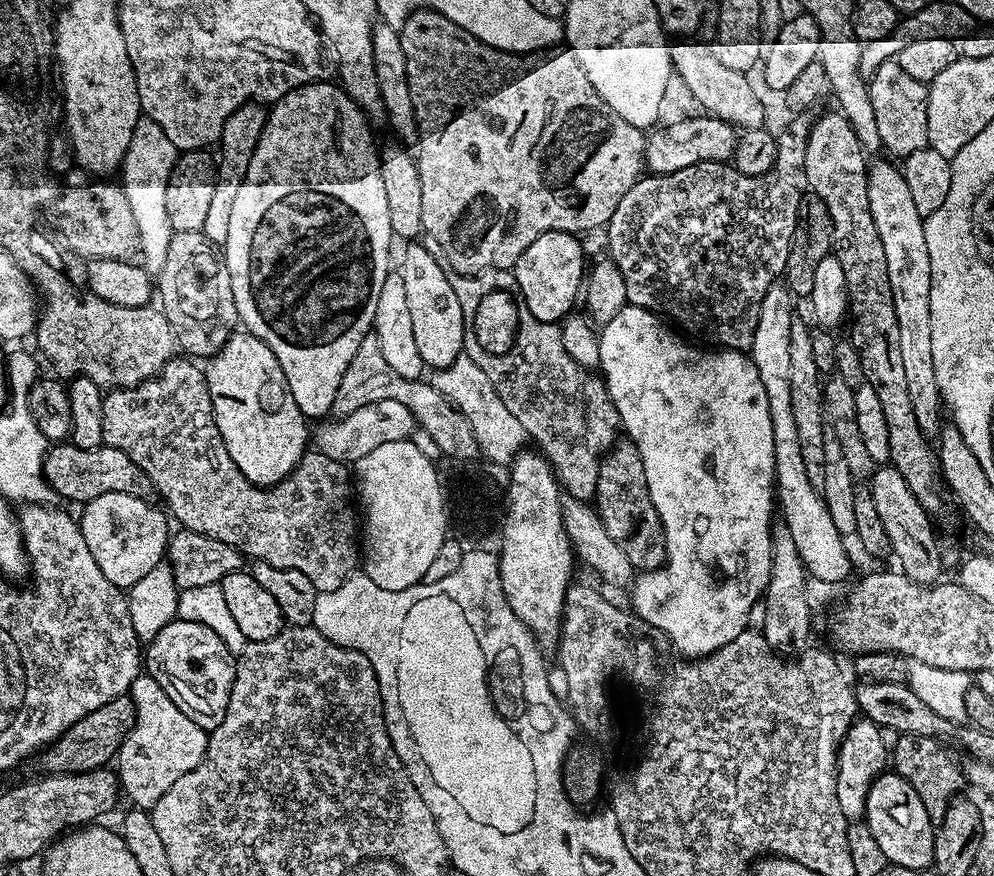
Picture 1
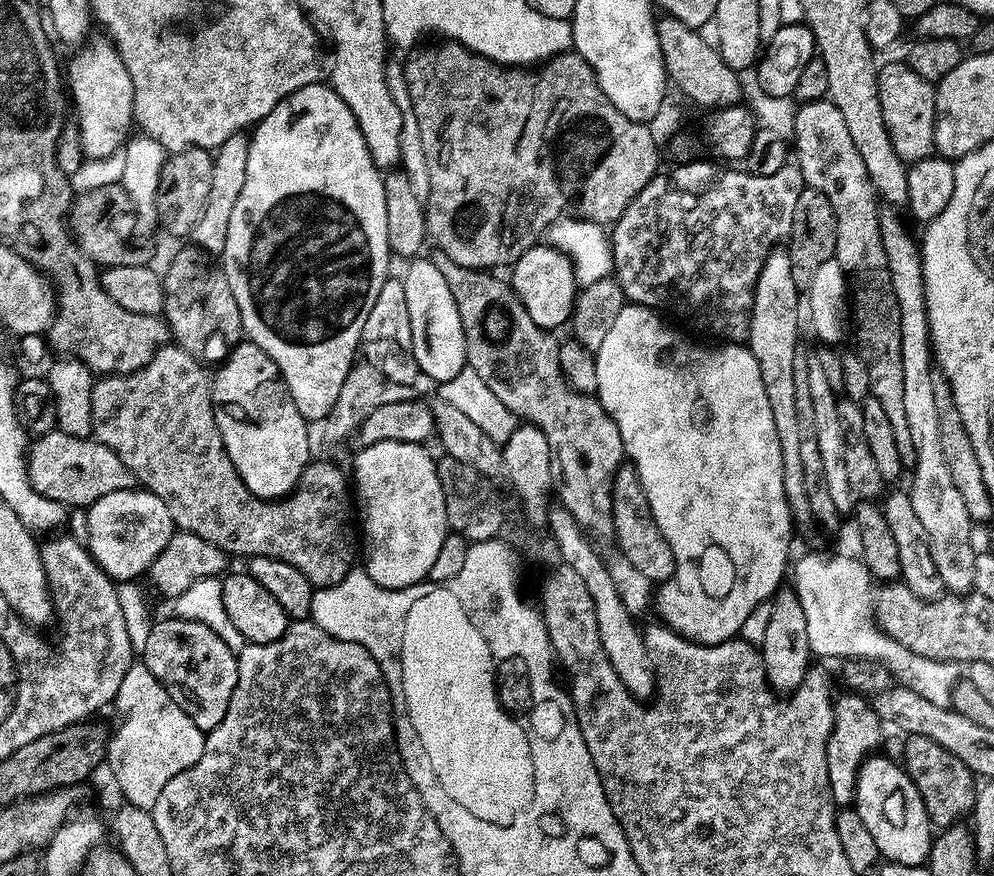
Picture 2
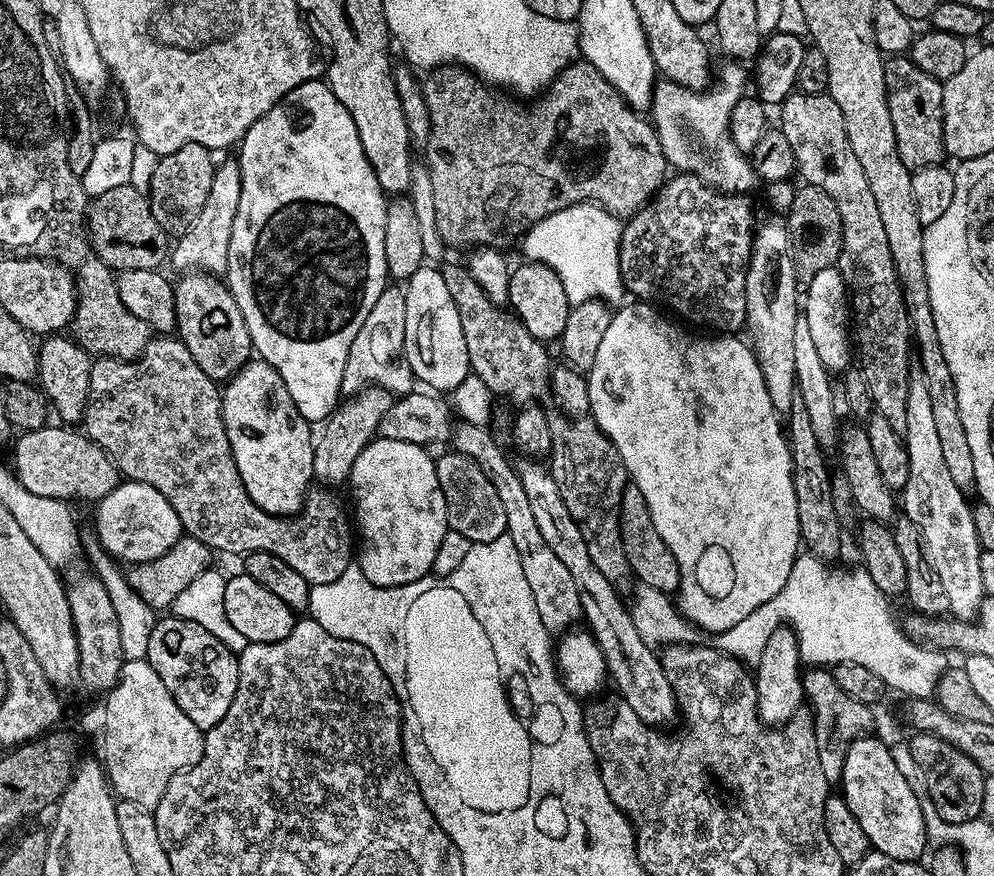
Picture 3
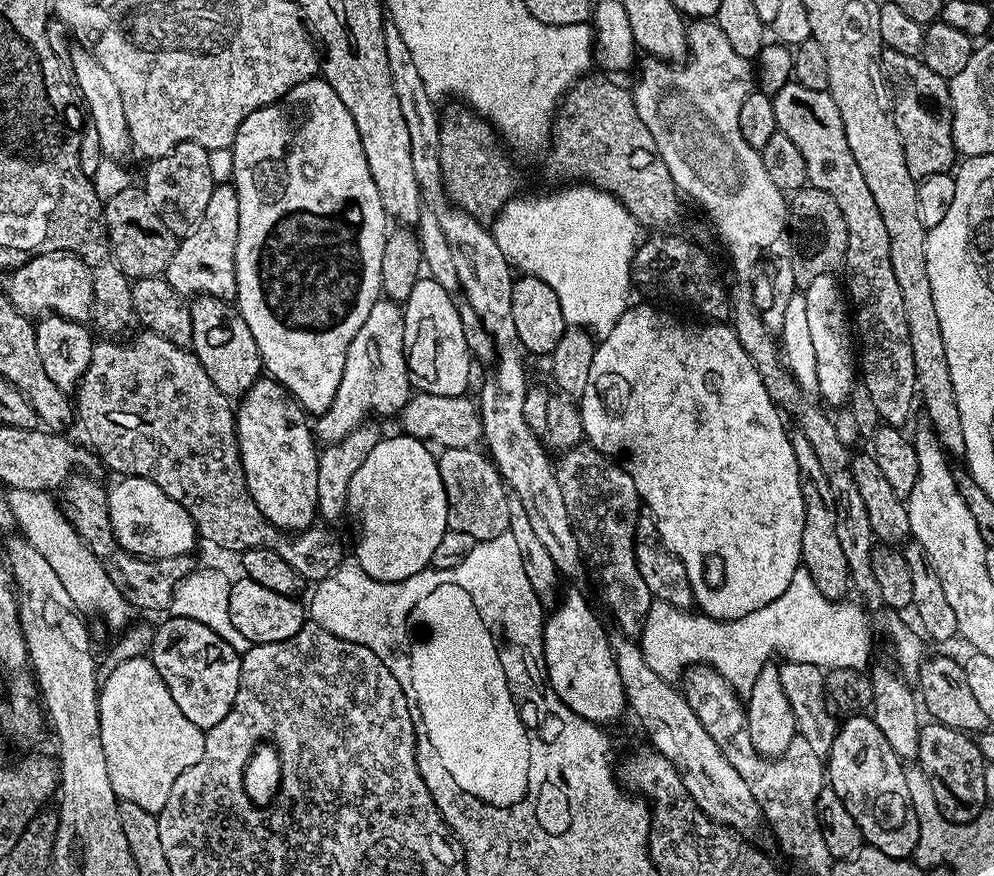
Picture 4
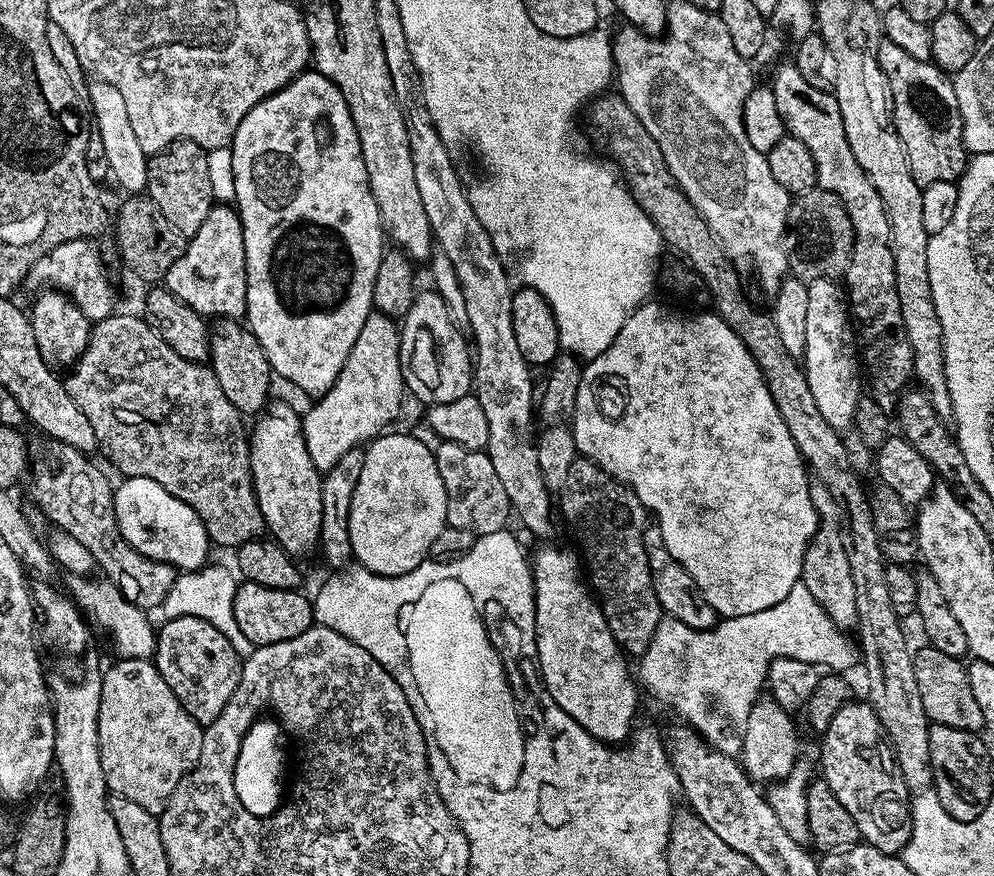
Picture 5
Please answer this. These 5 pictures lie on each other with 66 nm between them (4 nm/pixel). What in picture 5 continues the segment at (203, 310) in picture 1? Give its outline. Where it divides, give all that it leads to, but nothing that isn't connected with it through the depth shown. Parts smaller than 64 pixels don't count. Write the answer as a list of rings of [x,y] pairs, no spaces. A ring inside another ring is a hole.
[[[220,318],[209,327],[208,360],[212,372],[218,378],[218,386],[222,386],[222,394],[230,398],[238,411],[249,418],[264,411],[270,400],[274,373],[256,336],[241,321]]]

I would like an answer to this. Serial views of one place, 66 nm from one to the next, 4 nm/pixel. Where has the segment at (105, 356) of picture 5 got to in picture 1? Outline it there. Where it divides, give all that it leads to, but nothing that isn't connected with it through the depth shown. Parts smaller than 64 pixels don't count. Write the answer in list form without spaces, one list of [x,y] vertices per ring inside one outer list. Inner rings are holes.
[[[174,358],[170,362],[166,362],[166,366],[158,375],[151,376],[136,388],[113,388],[104,396],[102,402],[102,438],[104,444],[107,447],[117,448],[130,454],[130,458],[137,466],[142,466],[146,478],[150,478],[155,495],[157,497],[160,495],[168,503],[169,509],[167,508],[167,511],[175,523],[176,520],[180,523],[181,529],[206,534],[210,538],[218,538],[218,542],[226,542],[230,546],[234,546],[245,557],[251,558],[253,561],[261,560],[262,562],[270,562],[270,566],[278,566],[286,570],[299,570],[300,573],[306,574],[306,578],[310,578],[310,582],[314,582],[317,593],[338,590],[338,586],[342,586],[342,582],[346,582],[348,577],[357,571],[358,561],[362,556],[362,544],[358,539],[358,508],[354,503],[354,480],[350,475],[349,465],[343,460],[330,458],[319,450],[308,450],[305,451],[304,457],[300,459],[294,471],[282,482],[271,484],[269,488],[252,484],[246,478],[246,474],[242,474],[242,470],[238,470],[238,466],[234,466],[234,458],[230,458],[230,454],[222,442],[222,434],[218,434],[208,386],[204,383],[204,368],[201,365],[196,365],[199,363],[193,362],[191,359],[180,359]]]

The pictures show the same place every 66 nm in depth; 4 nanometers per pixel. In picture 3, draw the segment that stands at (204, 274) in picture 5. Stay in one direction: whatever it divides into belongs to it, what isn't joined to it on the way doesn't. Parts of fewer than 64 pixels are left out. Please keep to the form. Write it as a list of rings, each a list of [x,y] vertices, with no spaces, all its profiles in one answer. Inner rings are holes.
[[[228,158],[217,163],[214,178],[210,182],[210,195],[206,197],[206,206],[202,214],[190,226],[186,234],[175,241],[170,252],[170,264],[177,268],[177,273],[207,272],[224,274],[228,271],[230,258],[230,234],[234,234],[234,218],[238,214],[238,198],[242,198],[242,170],[239,159]]]

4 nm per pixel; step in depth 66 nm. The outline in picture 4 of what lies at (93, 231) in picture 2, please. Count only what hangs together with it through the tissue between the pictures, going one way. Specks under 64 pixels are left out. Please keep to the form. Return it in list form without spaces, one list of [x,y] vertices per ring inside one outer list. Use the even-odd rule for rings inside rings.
[[[131,186],[121,190],[114,197],[103,201],[103,206],[108,247],[112,259],[120,263],[120,269],[136,280],[167,273],[178,238],[170,230],[166,230],[166,222],[162,222],[158,214],[154,214],[154,206],[150,206],[143,187]]]

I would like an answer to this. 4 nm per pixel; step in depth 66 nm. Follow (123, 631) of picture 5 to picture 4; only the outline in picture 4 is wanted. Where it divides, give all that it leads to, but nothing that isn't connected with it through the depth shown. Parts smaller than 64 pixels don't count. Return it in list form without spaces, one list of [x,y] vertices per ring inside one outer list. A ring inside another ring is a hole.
[[[12,488],[7,491],[7,501],[10,502],[17,531],[53,567],[54,574],[61,579],[66,594],[81,615],[90,618],[94,614],[103,616],[110,629],[116,630],[115,632],[123,631],[131,623],[130,616],[134,614],[132,606],[126,602],[114,582],[111,582],[97,556],[82,542],[81,536],[66,519],[53,495]]]

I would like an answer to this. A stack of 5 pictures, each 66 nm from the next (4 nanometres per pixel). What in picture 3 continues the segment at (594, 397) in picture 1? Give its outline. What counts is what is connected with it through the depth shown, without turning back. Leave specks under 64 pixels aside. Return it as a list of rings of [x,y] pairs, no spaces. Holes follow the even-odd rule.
[[[451,262],[445,263],[442,268],[446,278],[446,287],[450,290],[450,298],[454,298],[454,306],[458,306],[458,319],[462,321],[462,338],[466,338],[466,354],[470,354],[470,369],[492,392],[493,397],[505,396],[508,400],[513,400],[516,406],[531,405],[533,402],[543,401],[543,396],[547,397],[550,392],[550,373],[554,367],[553,361],[548,361],[548,352],[545,341],[534,339],[531,334],[522,326],[522,322],[517,320],[511,311],[506,310],[498,316],[494,302],[486,298],[482,286],[474,282],[474,278],[468,273],[467,267]],[[556,414],[551,417],[549,426],[552,431],[550,471],[558,486],[558,494],[562,494],[562,502],[566,502],[566,510],[570,510],[570,518],[574,518],[578,530],[582,530],[586,550],[589,550],[594,566],[613,582],[629,579],[631,568],[622,546],[620,507],[630,477],[620,461],[618,450],[591,418],[569,418]]]

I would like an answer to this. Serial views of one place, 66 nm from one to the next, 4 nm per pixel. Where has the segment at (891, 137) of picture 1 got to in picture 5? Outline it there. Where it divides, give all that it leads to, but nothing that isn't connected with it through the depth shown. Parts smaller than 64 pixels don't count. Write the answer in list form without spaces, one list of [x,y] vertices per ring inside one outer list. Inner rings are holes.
[[[881,39],[876,51],[878,66],[882,66],[882,74],[886,74],[888,95],[892,102],[892,125],[896,128],[898,138],[906,150],[906,158],[910,166],[910,174],[914,174],[914,182],[920,189],[930,186],[930,182],[956,182],[964,175],[968,167],[970,153],[964,147],[962,138],[962,114],[958,110],[955,83],[937,68],[931,60],[919,60],[906,54],[894,42]]]

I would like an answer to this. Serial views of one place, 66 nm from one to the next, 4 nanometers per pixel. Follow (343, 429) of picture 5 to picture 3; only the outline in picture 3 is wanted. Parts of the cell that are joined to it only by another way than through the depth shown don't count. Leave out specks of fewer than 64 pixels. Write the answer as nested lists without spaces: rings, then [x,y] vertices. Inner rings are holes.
[[[389,286],[378,294],[378,302],[370,310],[366,322],[362,322],[362,330],[358,330],[358,338],[354,338],[354,346],[350,346],[350,358],[346,358],[344,379],[349,385],[375,386],[385,388],[397,397],[408,395],[417,387],[418,381],[404,356],[406,342],[406,298],[403,287]]]

